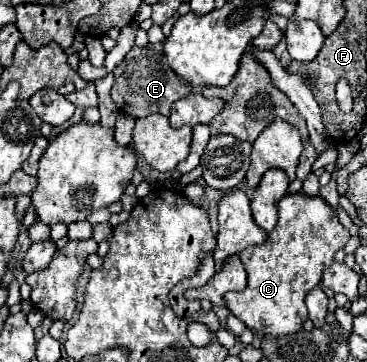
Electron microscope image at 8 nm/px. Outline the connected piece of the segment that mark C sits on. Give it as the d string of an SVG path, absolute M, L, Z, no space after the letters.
M286 194L278 202L278 224L262 246L240 252L248 272L248 286L242 292L226 292L226 308L246 324L246 328L266 336L294 334L308 318L304 304L306 294L320 284L322 272L334 262L334 254L350 240L348 230L340 224L336 212L314 196Z

